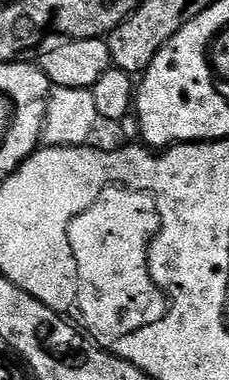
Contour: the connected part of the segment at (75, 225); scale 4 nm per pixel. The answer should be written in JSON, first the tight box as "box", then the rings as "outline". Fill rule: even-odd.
{"box":[67,185,168,343],"outline":[[[108,185],[67,226],[75,269],[76,321],[92,339],[114,343],[129,333],[155,325],[167,312],[168,299],[148,270],[148,250],[159,227],[151,193]]]}

